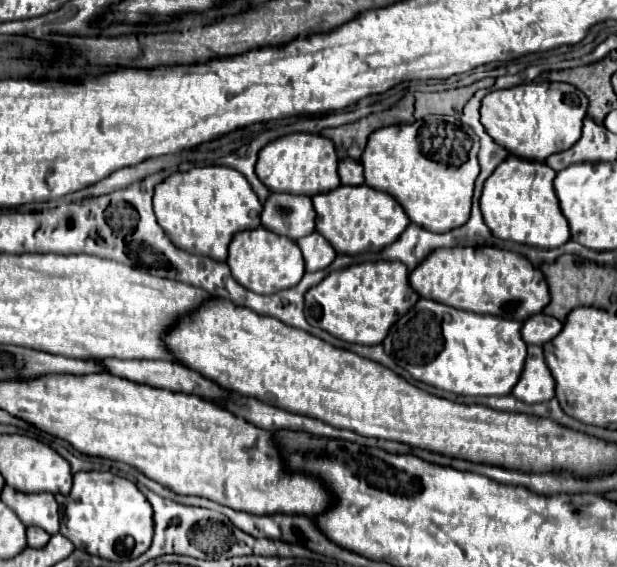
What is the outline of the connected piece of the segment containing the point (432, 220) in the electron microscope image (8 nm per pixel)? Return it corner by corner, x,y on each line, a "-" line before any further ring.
428,115
414,123
382,127
368,137
362,154
366,185
402,203
412,223
446,233
462,227
470,217
474,181
480,173
478,149
480,141
472,127
448,115

